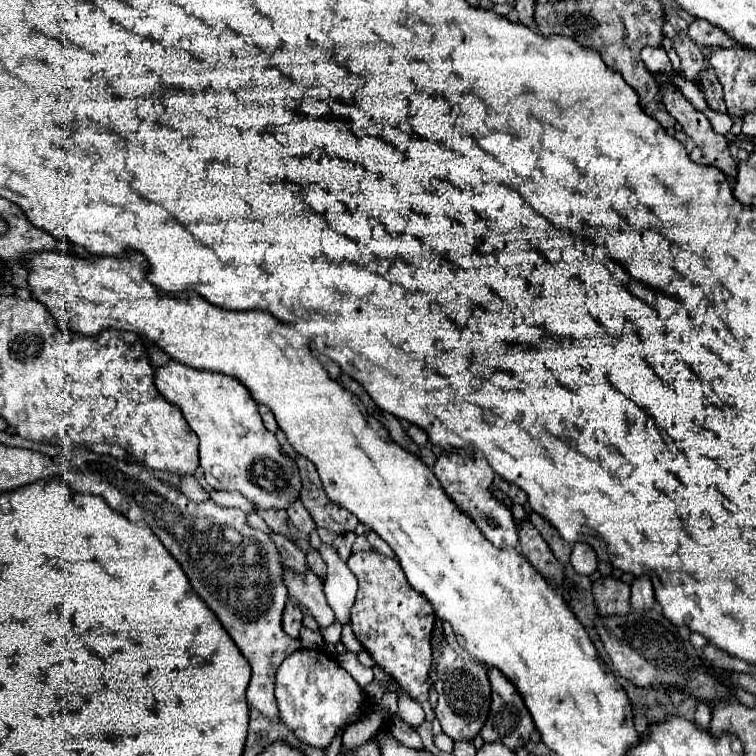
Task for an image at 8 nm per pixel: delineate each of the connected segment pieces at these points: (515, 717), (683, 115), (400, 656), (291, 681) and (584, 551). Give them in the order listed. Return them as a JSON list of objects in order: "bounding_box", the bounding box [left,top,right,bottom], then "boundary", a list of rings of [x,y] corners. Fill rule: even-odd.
[{"bounding_box":[480,667,534,749],"boundary":[[[488,667],[488,679],[490,679],[490,685],[492,685],[492,705],[490,705],[490,715],[480,731],[482,739],[486,743],[492,743],[492,741],[500,741],[504,743],[508,749],[518,749],[518,747],[524,747],[528,741],[530,741],[530,735],[534,731],[534,721],[522,701],[522,695],[518,693],[518,689],[494,667]]]},{"bounding_box":[662,81,738,179],"boundary":[[[666,81],[666,85],[662,85],[662,93],[664,93],[666,109],[676,117],[676,121],[682,125],[684,133],[700,147],[704,163],[714,165],[728,177],[736,179],[736,173],[738,173],[736,163],[730,155],[724,135],[714,133],[714,129],[712,129],[710,121],[704,117],[704,113],[700,113],[684,95],[680,95],[680,91],[672,83]]]},{"bounding_box":[348,551,436,701],"boundary":[[[356,551],[348,557],[348,567],[358,579],[358,593],[350,609],[350,625],[356,639],[414,701],[428,699],[428,671],[432,665],[432,631],[436,623],[434,609],[422,593],[412,589],[400,569],[400,563],[378,551]]]},{"bounding_box":[276,649,372,747],"boundary":[[[298,649],[282,661],[276,671],[276,703],[280,717],[294,736],[314,747],[328,747],[334,735],[348,723],[354,713],[370,713],[372,705],[366,701],[360,685],[324,651]]]},{"bounding_box":[570,543,598,575],"boundary":[[[576,543],[574,545],[570,561],[572,561],[572,567],[576,569],[576,573],[580,573],[580,575],[592,575],[596,571],[596,567],[598,567],[596,553],[586,543]]]}]

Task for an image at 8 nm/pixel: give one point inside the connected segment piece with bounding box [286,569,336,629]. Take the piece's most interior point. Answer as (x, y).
(306, 588)

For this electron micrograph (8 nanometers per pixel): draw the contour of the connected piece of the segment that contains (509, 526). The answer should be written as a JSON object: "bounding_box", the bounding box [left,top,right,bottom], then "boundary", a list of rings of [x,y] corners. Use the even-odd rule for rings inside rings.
{"bounding_box":[434,453,518,547],"boundary":[[[442,453],[438,455],[438,461],[434,465],[434,473],[438,481],[442,483],[444,491],[454,499],[454,503],[472,517],[476,527],[482,531],[482,535],[494,545],[494,547],[516,547],[518,545],[518,527],[512,519],[510,509],[500,503],[490,487],[494,481],[494,469],[488,465],[484,457],[464,457],[460,453]]]}

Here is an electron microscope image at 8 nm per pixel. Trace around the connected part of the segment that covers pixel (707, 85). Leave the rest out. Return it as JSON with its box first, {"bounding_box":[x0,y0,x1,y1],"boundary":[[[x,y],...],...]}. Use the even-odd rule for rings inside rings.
{"bounding_box":[700,67,724,111],"boundary":[[[708,67],[708,69],[702,71],[700,89],[702,89],[702,93],[704,93],[704,99],[708,101],[708,107],[712,107],[714,111],[720,111],[720,103],[724,103],[724,101],[722,101],[722,85],[720,85],[720,81],[716,79],[712,67]]]}

